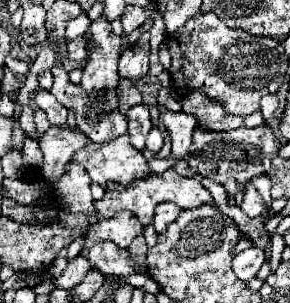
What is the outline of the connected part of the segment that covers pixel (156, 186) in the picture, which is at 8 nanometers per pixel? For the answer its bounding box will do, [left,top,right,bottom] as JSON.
[94,169,212,225]

